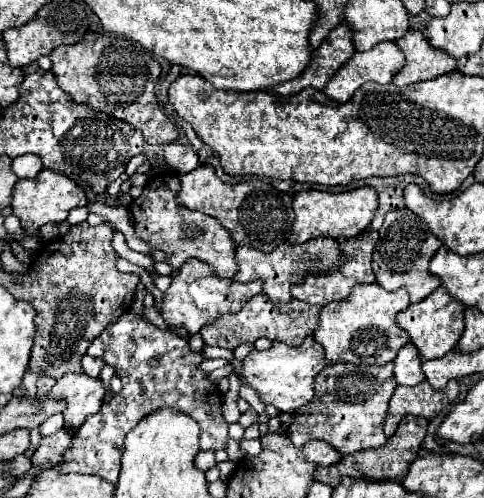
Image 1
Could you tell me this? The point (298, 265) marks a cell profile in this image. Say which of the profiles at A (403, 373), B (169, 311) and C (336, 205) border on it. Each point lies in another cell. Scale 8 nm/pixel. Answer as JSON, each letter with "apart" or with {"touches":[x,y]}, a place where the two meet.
{"A":"apart","B":{"touches":[250,281]},"C":{"touches":[314,238]}}

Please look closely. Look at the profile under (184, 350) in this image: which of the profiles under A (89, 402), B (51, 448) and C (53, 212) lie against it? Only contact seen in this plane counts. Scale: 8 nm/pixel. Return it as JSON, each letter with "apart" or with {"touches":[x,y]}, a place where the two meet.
{"A":{"touches":[89,416]},"B":{"touches":[65,450]},"C":"apart"}

